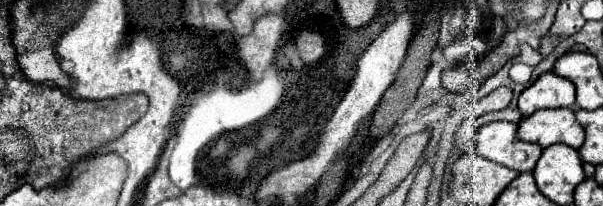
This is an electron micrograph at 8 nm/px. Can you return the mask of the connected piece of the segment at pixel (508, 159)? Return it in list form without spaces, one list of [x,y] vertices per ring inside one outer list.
[[[494,121],[482,125],[474,151],[516,171],[532,171],[542,155],[540,145],[518,139],[516,123],[510,121]]]

